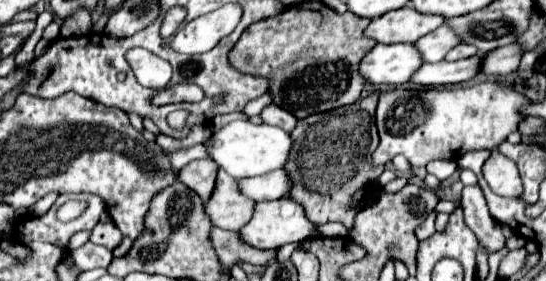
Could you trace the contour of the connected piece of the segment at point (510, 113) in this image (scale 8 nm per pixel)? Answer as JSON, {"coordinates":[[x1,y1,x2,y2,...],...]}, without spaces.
{"coordinates":[[485,82,485,84,479,84,479,86,473,86,473,88,455,88,455,90,391,90,391,92,383,92,379,96,379,106,377,106,377,130,379,130,379,146,377,150,373,152,373,166,381,166,385,162,389,162,393,156,397,154,403,154,411,166,427,166,427,162,431,160,459,160,465,152,469,150,495,150,505,138,507,134,515,132,517,130,517,124,523,120,523,116,519,114,519,106,523,106,525,102,529,102,523,94,515,92,515,90,509,90,501,84,493,84,493,82]]}

